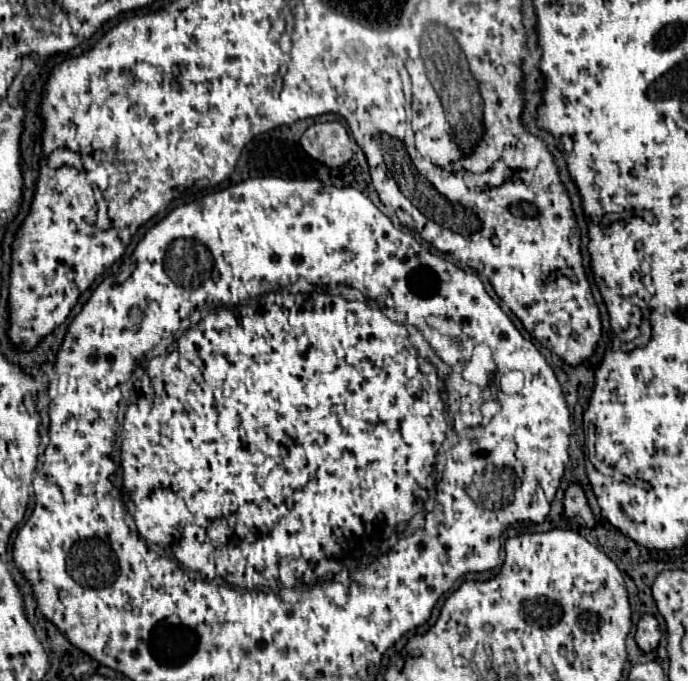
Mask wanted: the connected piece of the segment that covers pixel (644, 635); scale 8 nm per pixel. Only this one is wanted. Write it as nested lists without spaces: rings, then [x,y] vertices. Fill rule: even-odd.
[[[645,614],[639,624],[637,624],[637,632],[635,632],[635,640],[639,644],[639,648],[649,654],[657,648],[659,640],[661,640],[661,628],[659,628],[659,622],[655,616],[651,614]]]

